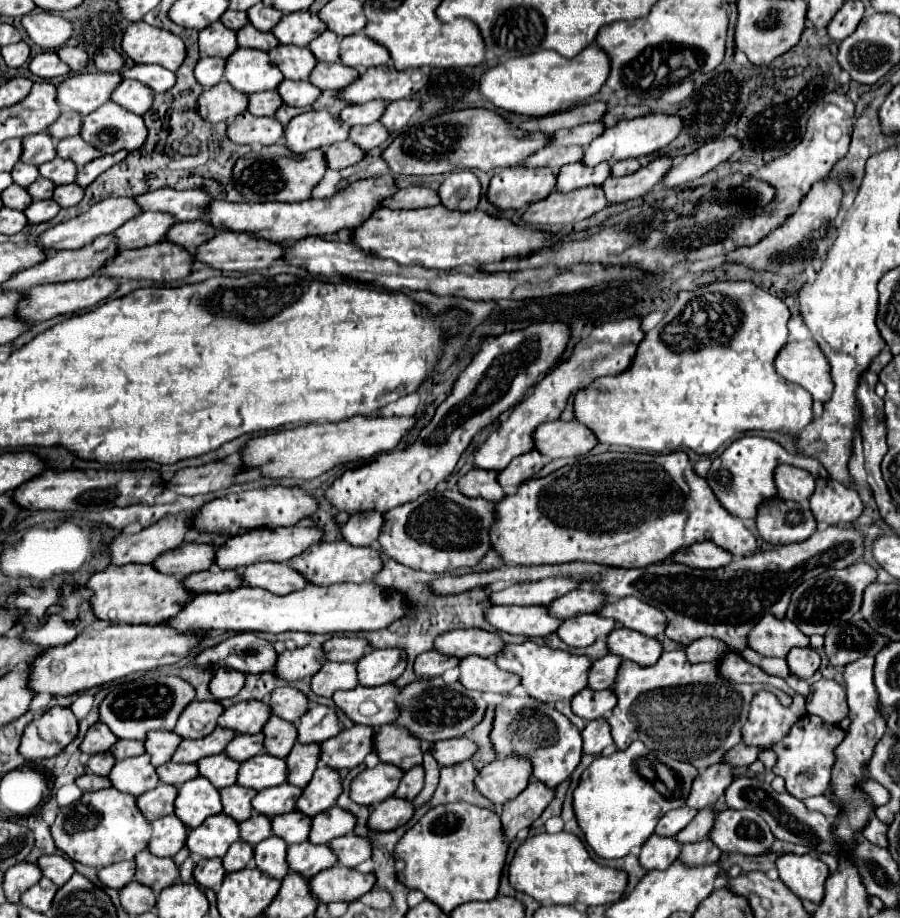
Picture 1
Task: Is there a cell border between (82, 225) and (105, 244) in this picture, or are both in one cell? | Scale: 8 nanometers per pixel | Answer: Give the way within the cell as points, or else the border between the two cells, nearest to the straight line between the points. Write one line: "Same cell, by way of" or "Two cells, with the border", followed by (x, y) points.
Two cells, with the border (50, 251), (79, 249), (84, 247), (84, 245), (88, 245), (88, 243), (97, 239), (100, 235), (113, 234)

